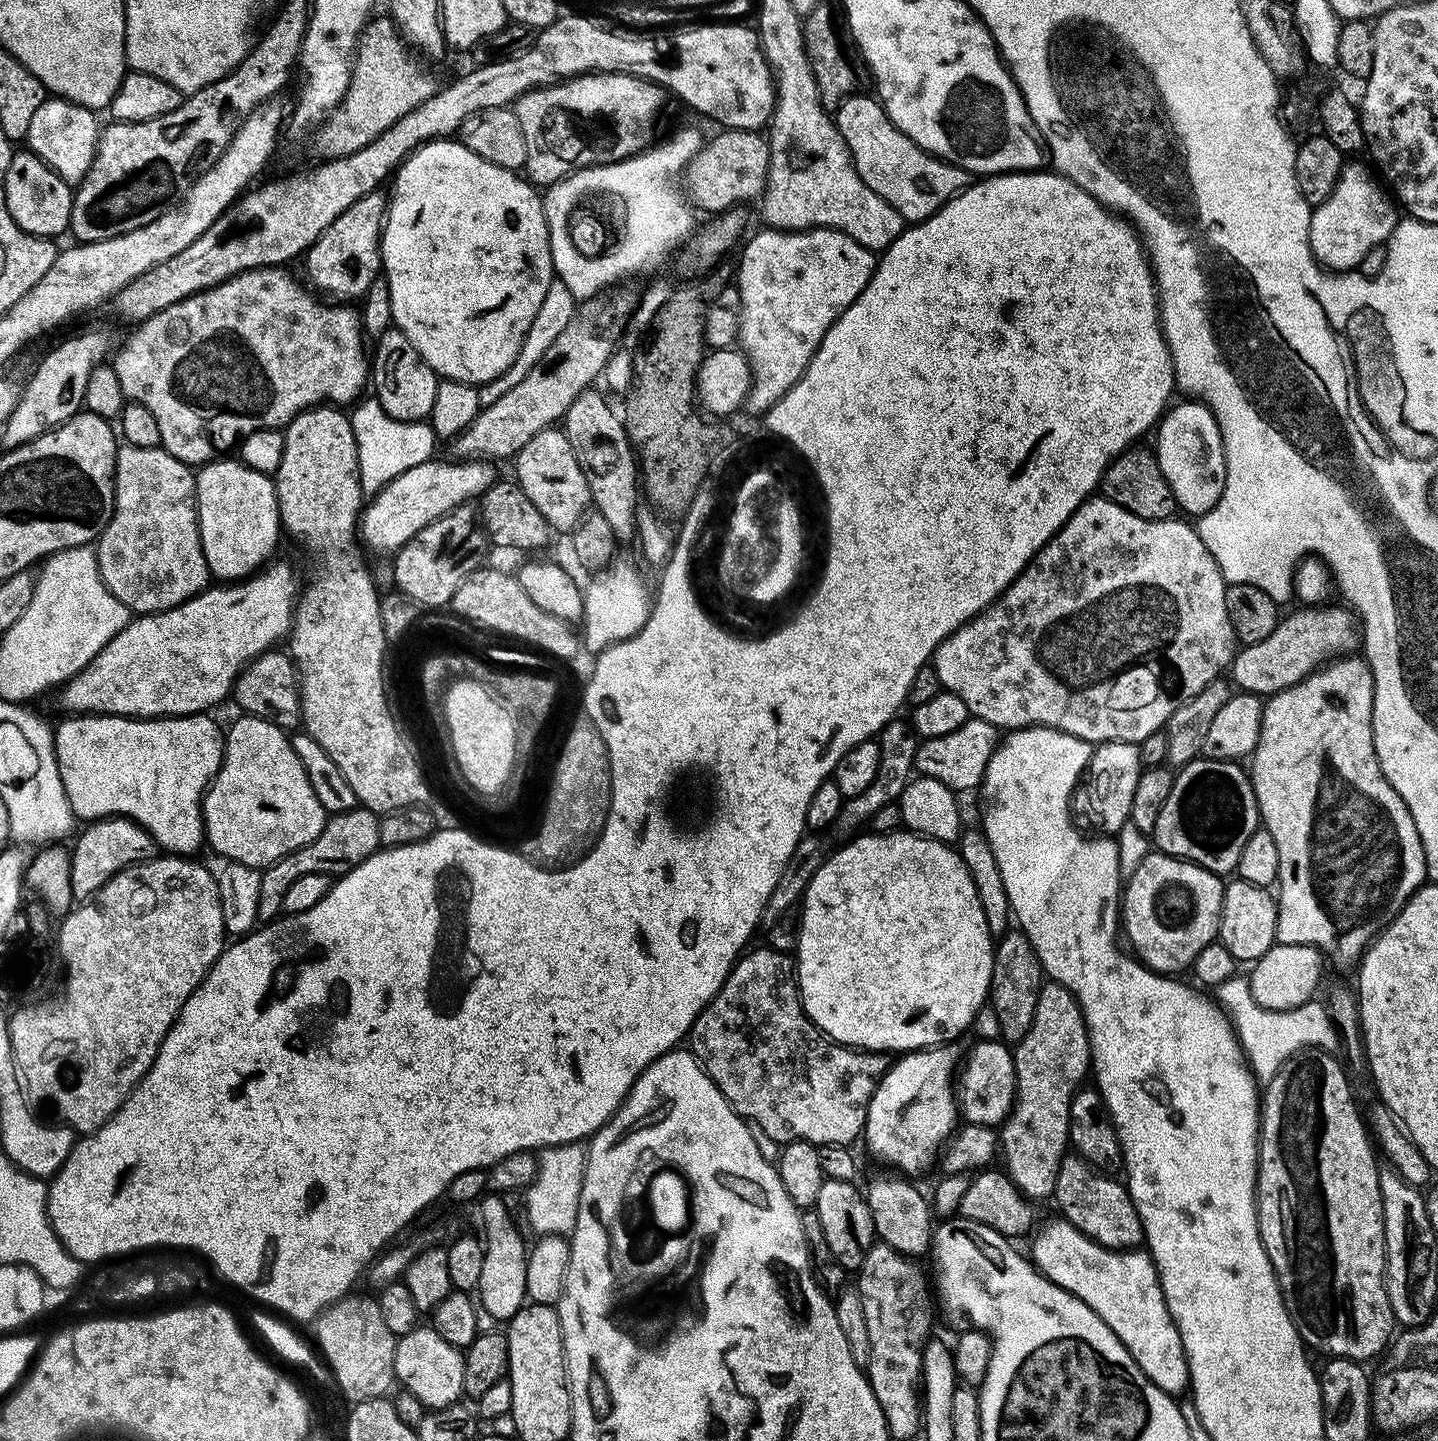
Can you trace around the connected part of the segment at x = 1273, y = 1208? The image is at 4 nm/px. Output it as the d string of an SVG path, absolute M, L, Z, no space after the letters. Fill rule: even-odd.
M1297 1054L1272 1075L1262 1088L1260 1105L1260 1163L1256 1173L1256 1217L1260 1223L1260 1237L1264 1243L1266 1254L1276 1272L1276 1281L1280 1284L1280 1293L1284 1296L1284 1304L1288 1308L1294 1326L1300 1331L1300 1339L1309 1349L1321 1348L1332 1358L1358 1360L1368 1362L1388 1344L1392 1336L1392 1328L1397 1327L1396 1315L1392 1312L1390 1298L1384 1281L1384 1215L1382 1214L1382 1194L1380 1186L1380 1168L1376 1165L1377 1149L1370 1139L1362 1108L1356 1105L1352 1097L1352 1088L1348 1085L1348 1076L1342 1065L1332 1054Z

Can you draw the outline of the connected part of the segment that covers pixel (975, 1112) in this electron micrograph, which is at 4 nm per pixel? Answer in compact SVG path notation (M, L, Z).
M999 1039L976 1042L964 1064L964 1077L958 1080L958 1108L963 1119L969 1124L996 1128L1003 1125L1015 1106L1016 1062L1013 1049Z

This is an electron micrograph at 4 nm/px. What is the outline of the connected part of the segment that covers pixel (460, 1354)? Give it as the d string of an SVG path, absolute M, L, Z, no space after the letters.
M430 1326L413 1327L411 1332L399 1337L396 1342L395 1379L405 1392L414 1394L425 1409L450 1408L464 1396L464 1352L450 1346Z

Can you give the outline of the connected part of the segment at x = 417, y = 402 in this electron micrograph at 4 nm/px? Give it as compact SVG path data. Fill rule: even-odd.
M388 326L388 329L380 336L380 341L376 344L376 356L374 352L374 363L370 368L370 384L376 387L375 399L380 401L382 410L394 420L423 421L431 417L434 406L436 386L438 377L433 372L432 367L423 360L410 338L395 326Z

